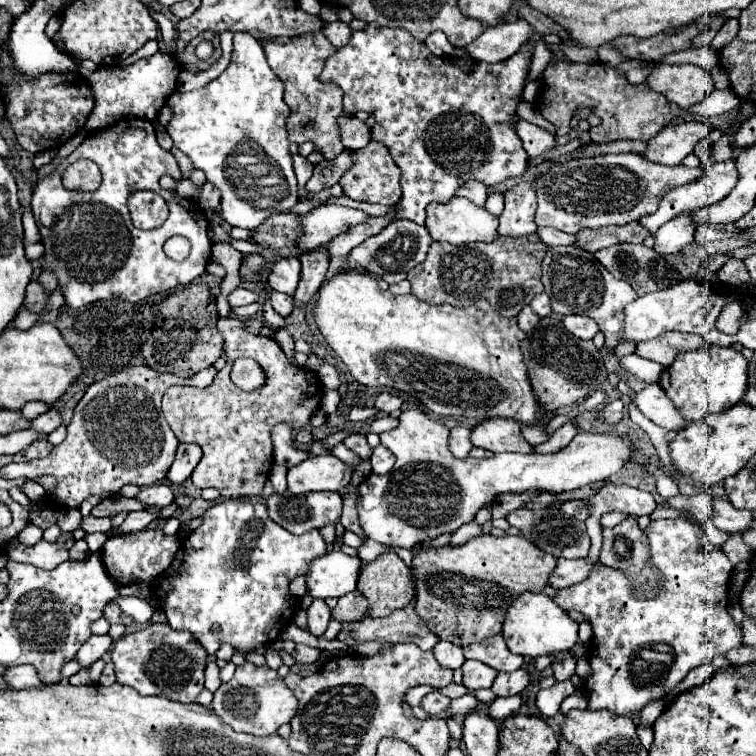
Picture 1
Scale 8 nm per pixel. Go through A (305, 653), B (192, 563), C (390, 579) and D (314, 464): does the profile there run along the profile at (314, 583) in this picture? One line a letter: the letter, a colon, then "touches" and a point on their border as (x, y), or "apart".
A: apart
B: touches (312, 558)
C: touches (358, 575)
D: apart

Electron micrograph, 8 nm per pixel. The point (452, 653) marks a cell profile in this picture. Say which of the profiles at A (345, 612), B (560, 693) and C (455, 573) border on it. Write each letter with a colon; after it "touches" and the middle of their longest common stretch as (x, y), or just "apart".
A: apart
B: apart
C: touches (451, 642)

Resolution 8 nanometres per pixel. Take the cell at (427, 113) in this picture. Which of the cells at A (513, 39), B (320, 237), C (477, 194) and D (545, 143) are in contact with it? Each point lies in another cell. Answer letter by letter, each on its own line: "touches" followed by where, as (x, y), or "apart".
A: touches (506, 58)
B: touches (347, 231)
C: touches (469, 182)
D: touches (520, 138)

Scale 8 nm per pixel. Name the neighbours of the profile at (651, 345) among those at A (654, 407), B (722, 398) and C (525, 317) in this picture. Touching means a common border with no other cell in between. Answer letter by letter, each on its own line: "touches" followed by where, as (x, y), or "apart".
A: apart
B: touches (685, 352)
C: apart

